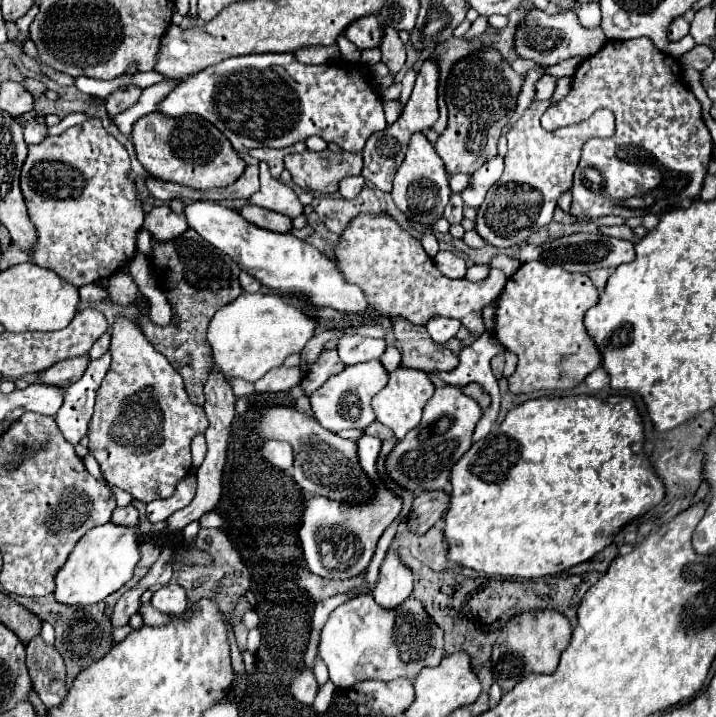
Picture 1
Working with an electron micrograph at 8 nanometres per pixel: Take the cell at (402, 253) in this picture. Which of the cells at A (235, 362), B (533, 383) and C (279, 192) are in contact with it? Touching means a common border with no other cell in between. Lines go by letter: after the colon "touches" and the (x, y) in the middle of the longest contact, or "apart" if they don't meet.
A: touches (314, 320)
B: touches (502, 288)
C: apart

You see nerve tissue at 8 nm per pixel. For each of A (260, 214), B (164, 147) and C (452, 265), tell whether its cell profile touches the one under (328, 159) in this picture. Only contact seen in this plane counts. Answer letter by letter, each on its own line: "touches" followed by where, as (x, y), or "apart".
A: apart
B: apart
C: apart

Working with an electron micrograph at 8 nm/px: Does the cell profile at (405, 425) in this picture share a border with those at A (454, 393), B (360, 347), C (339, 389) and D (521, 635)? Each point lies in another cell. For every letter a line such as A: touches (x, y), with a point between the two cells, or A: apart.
A: touches (421, 416)
B: apart
C: touches (376, 394)
D: apart

